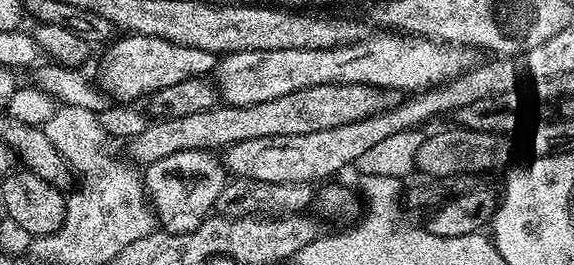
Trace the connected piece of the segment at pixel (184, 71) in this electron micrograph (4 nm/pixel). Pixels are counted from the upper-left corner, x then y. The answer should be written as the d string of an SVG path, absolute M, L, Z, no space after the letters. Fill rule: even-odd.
M125 34L107 49L99 74L99 84L119 102L135 102L139 100L137 98L148 97L161 88L179 84L181 80L210 75L217 66L215 54L206 52L205 49L173 44L161 37Z

